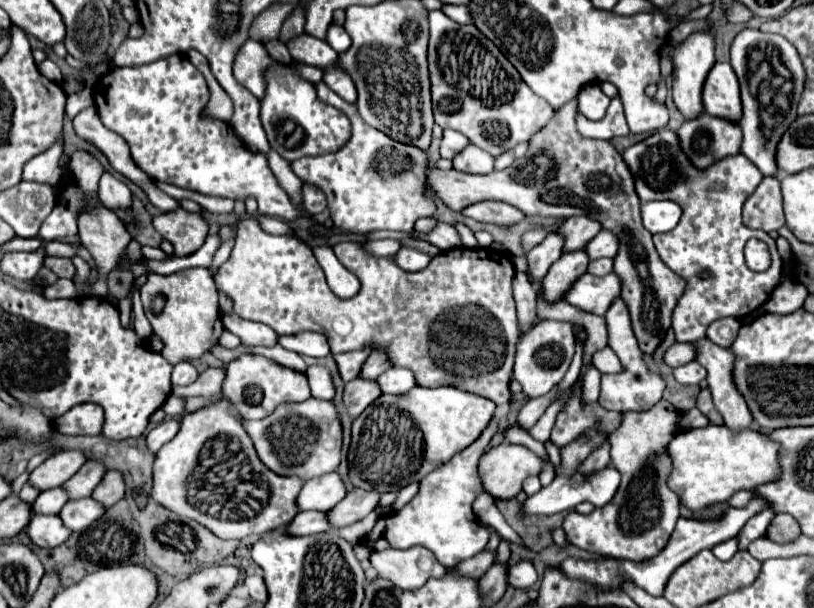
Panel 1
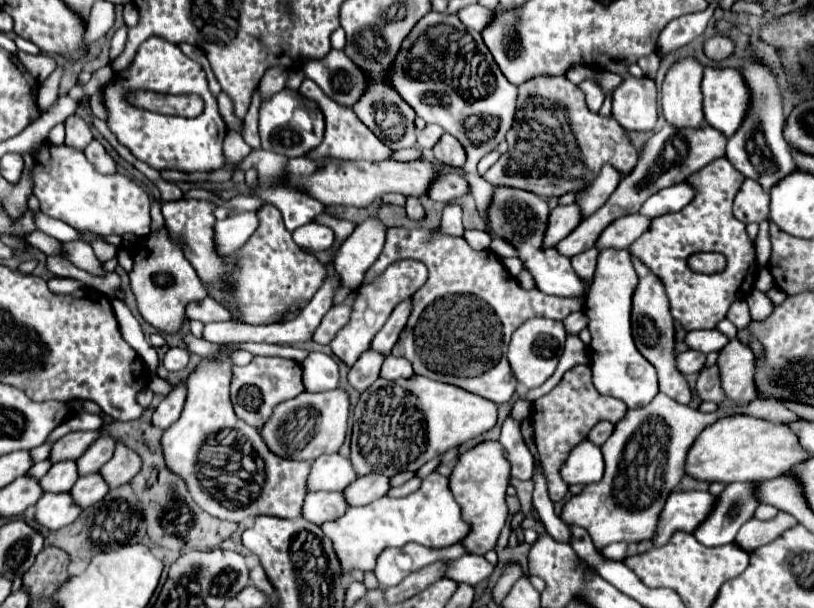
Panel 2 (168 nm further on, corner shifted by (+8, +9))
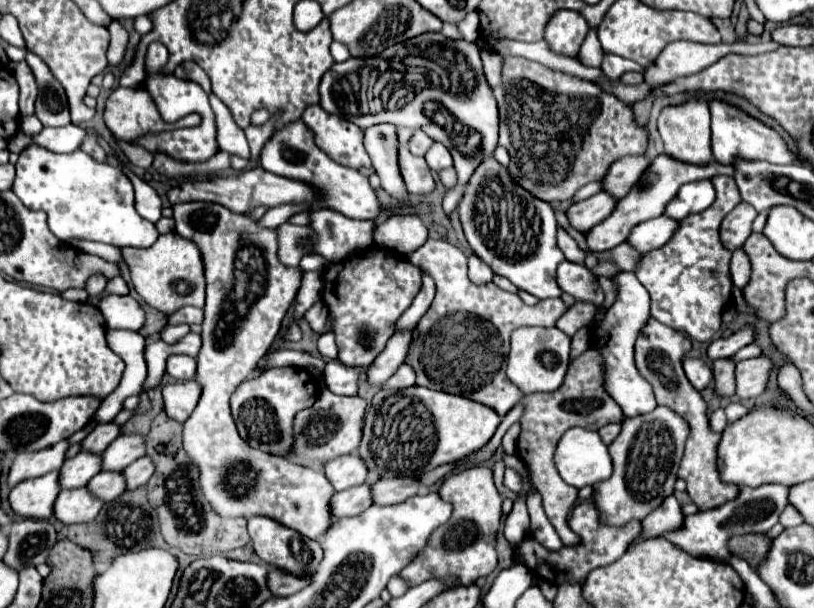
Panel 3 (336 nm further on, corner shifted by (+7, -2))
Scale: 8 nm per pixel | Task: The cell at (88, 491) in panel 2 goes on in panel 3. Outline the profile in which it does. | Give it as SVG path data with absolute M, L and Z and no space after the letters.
M100 471L98 475L94 475L90 479L90 483L86 485L86 489L100 501L110 503L114 501L118 495L124 493L124 481L122 481L122 473L110 473L110 471Z

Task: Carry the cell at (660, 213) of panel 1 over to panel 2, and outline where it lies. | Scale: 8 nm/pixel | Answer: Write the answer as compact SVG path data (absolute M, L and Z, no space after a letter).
M685 180L679 184L673 184L669 188L659 190L657 194L653 194L641 208L641 214L649 216L649 218L657 218L669 212L679 212L681 208L685 208L695 196L693 186Z

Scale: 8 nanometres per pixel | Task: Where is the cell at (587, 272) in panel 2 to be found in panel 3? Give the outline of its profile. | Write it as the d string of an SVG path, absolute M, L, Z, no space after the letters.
M562 261L562 265L558 267L558 285L576 301L588 301L596 307L604 303L604 291L594 273L586 265Z

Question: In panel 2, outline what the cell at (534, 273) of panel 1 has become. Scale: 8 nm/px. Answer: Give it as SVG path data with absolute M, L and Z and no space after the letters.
M577 202L567 204L567 206L557 206L551 216L549 216L549 228L545 234L545 246L555 246L559 244L565 236L569 236L573 232L575 226L579 226L581 222L581 208L577 206Z

